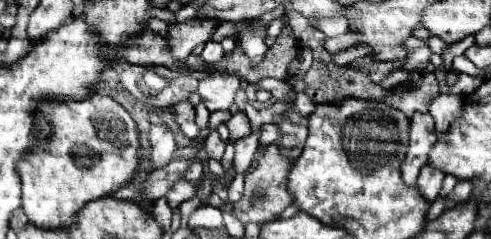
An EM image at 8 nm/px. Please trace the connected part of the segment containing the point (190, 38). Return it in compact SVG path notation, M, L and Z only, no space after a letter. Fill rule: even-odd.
M191 18L169 26L169 46L177 60L185 60L199 44L205 44L221 22L215 18Z

